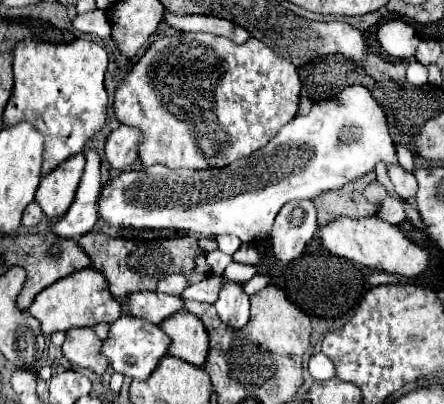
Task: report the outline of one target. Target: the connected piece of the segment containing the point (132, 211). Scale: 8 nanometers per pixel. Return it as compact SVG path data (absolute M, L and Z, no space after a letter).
M362 85L346 87L338 97L324 99L314 103L310 113L296 115L292 123L288 123L280 133L262 149L252 153L250 157L238 159L236 163L224 167L224 169L208 169L208 171L190 171L190 169L164 169L164 165L146 167L142 171L122 171L116 175L110 185L106 185L100 193L98 201L98 217L108 221L116 227L134 227L134 229L176 229L186 233L196 233L200 237L216 237L222 233L238 235L244 243L252 239L264 239L270 235L274 217L278 209L282 209L284 203L306 199L306 175L324 175L320 191L326 189L326 185L346 185L368 171L376 167L378 161L384 161L388 165L388 175L392 179L392 185L396 187L396 193L402 199L416 195L416 179L412 173L402 169L394 155L394 143L392 135L388 131L386 111L374 101L370 91Z

